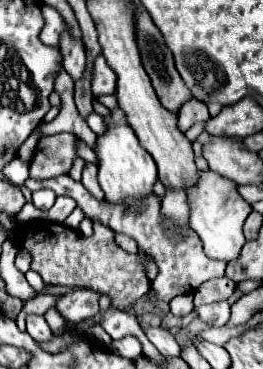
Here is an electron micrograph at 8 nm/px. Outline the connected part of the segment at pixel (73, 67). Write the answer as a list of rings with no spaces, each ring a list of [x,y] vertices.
[[[69,28],[65,30],[65,40],[61,40],[61,54],[63,54],[63,68],[69,72],[69,76],[73,78],[73,82],[83,78],[85,72],[85,48],[81,42],[75,42],[69,34]]]

